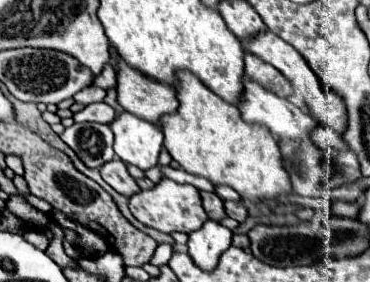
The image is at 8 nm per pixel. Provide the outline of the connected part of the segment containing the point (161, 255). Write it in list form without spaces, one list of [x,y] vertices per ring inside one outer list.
[[[160,244],[160,246],[156,248],[156,252],[154,252],[152,264],[154,264],[154,266],[166,264],[166,262],[170,260],[170,256],[172,256],[172,246],[170,246],[170,244]]]

